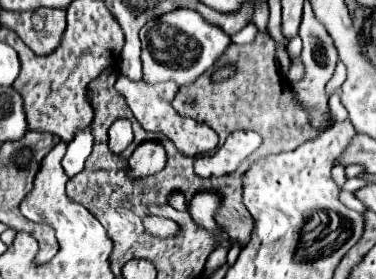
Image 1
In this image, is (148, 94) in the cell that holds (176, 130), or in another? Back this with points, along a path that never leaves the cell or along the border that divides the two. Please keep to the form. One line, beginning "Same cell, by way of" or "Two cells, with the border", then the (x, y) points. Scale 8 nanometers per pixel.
Same cell, by way of (177, 124)

